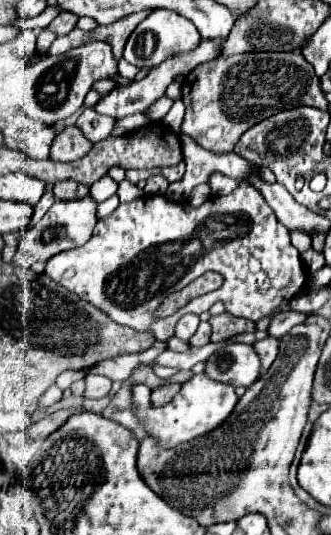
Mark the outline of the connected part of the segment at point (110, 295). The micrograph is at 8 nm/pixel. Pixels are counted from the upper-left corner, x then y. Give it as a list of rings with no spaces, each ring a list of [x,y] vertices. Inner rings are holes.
[[[240,181],[234,193],[206,199],[200,207],[192,207],[188,201],[170,201],[166,195],[120,203],[114,213],[96,223],[94,235],[86,245],[50,257],[50,261],[46,261],[44,273],[50,275],[50,279],[58,285],[74,291],[80,299],[86,299],[98,309],[102,309],[112,321],[120,325],[130,325],[138,331],[154,331],[158,341],[166,341],[174,335],[174,327],[180,317],[184,317],[186,313],[200,315],[208,311],[216,301],[222,301],[230,315],[246,317],[252,321],[262,319],[274,309],[288,311],[290,301],[298,297],[308,279],[308,273],[304,271],[304,265],[300,261],[300,253],[290,243],[288,229],[278,223],[274,211],[266,205],[262,193],[258,193],[258,189],[246,181]],[[252,257],[258,261],[256,265],[252,263]],[[206,271],[220,271],[224,275],[224,285],[218,291],[202,295],[200,299],[192,299],[188,307],[176,311],[170,317],[164,317],[160,321],[152,319],[154,309],[170,293],[184,289],[192,279],[200,277]]]

